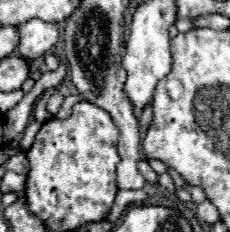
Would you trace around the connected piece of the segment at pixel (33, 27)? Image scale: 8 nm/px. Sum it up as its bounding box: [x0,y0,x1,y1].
[18,19,60,59]

